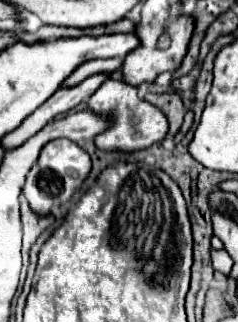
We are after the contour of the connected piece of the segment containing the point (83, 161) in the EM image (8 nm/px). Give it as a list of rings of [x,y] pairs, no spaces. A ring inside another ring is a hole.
[[[58,138],[52,140],[50,144],[46,144],[36,160],[36,164],[32,166],[32,170],[28,172],[26,178],[26,186],[24,186],[24,194],[30,202],[30,208],[38,214],[48,214],[52,206],[58,206],[68,202],[70,196],[82,186],[82,182],[88,178],[88,172],[92,168],[90,156],[72,140],[66,138]]]

